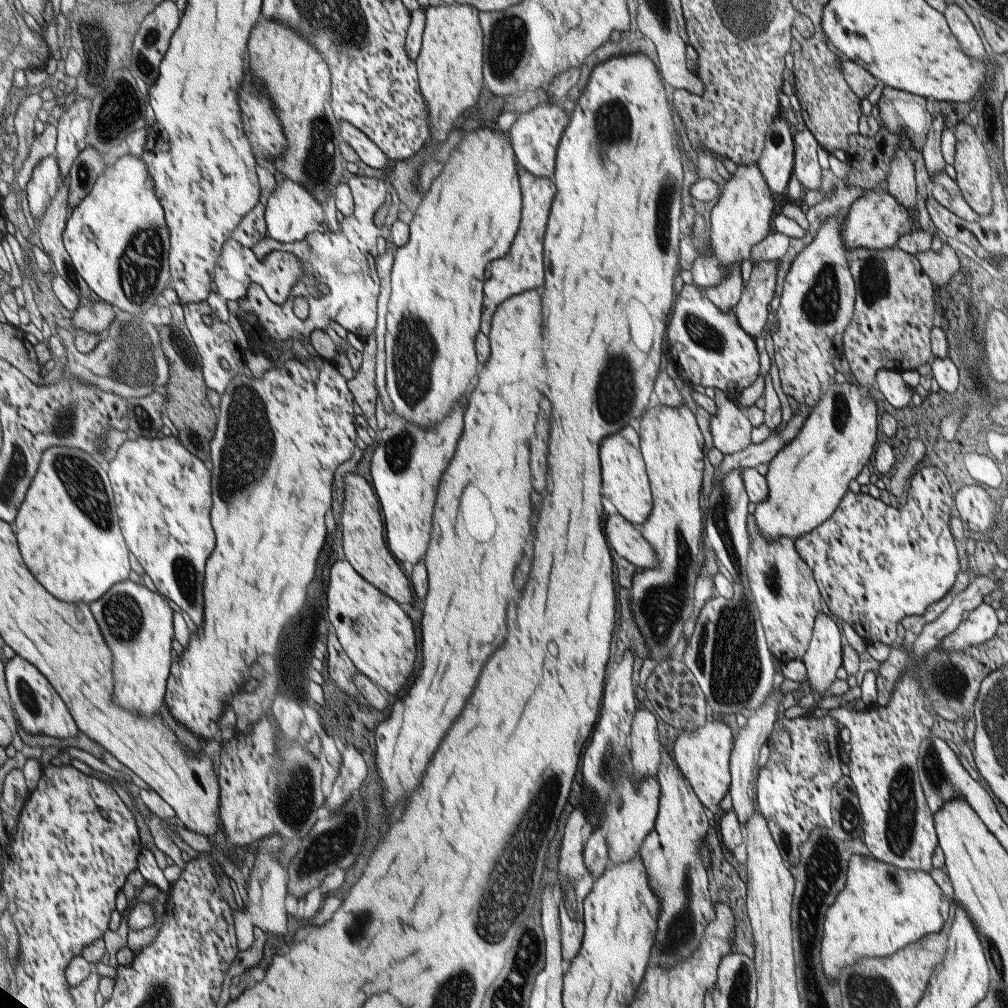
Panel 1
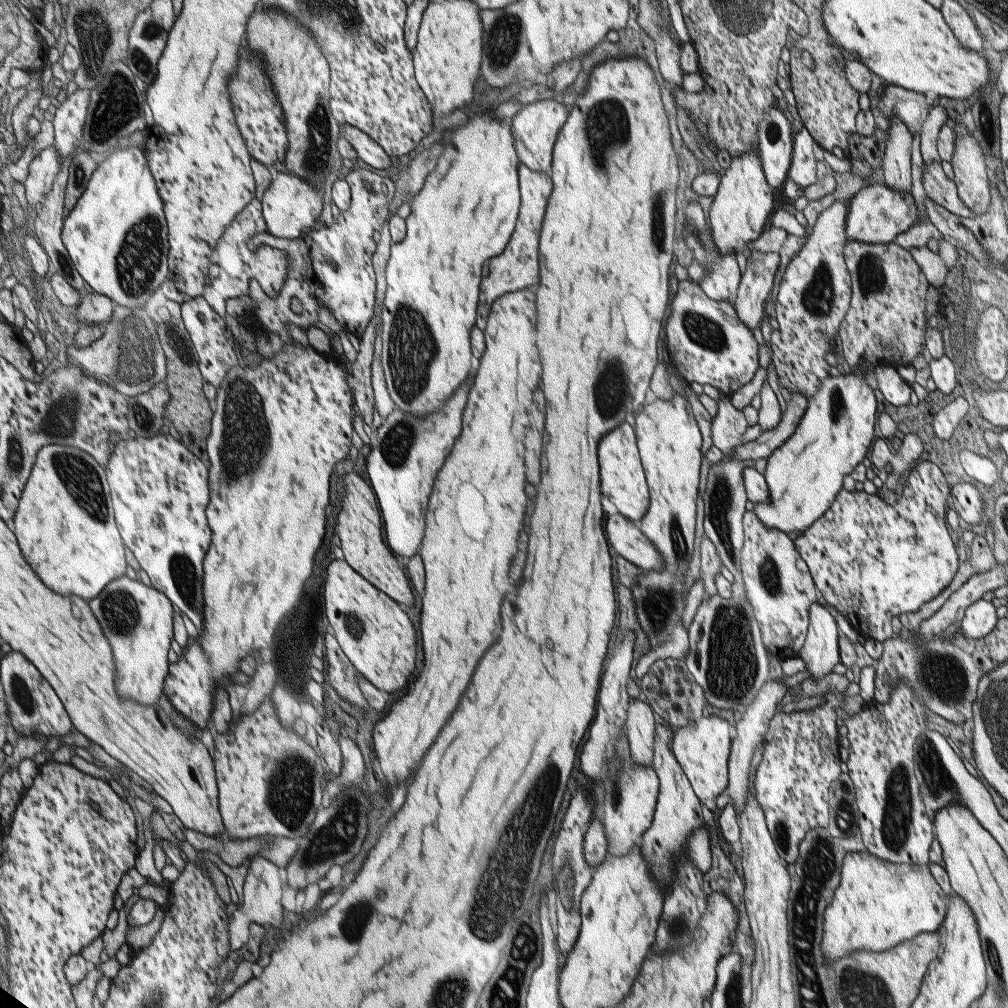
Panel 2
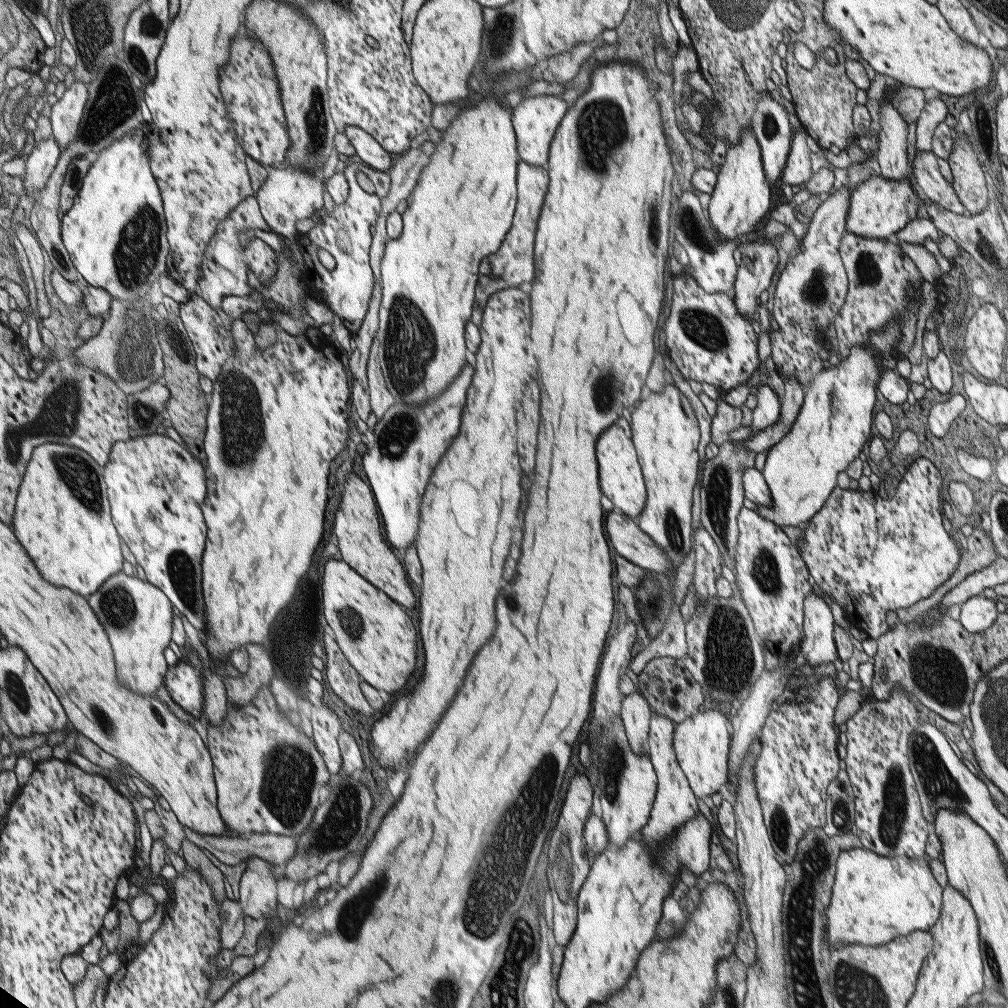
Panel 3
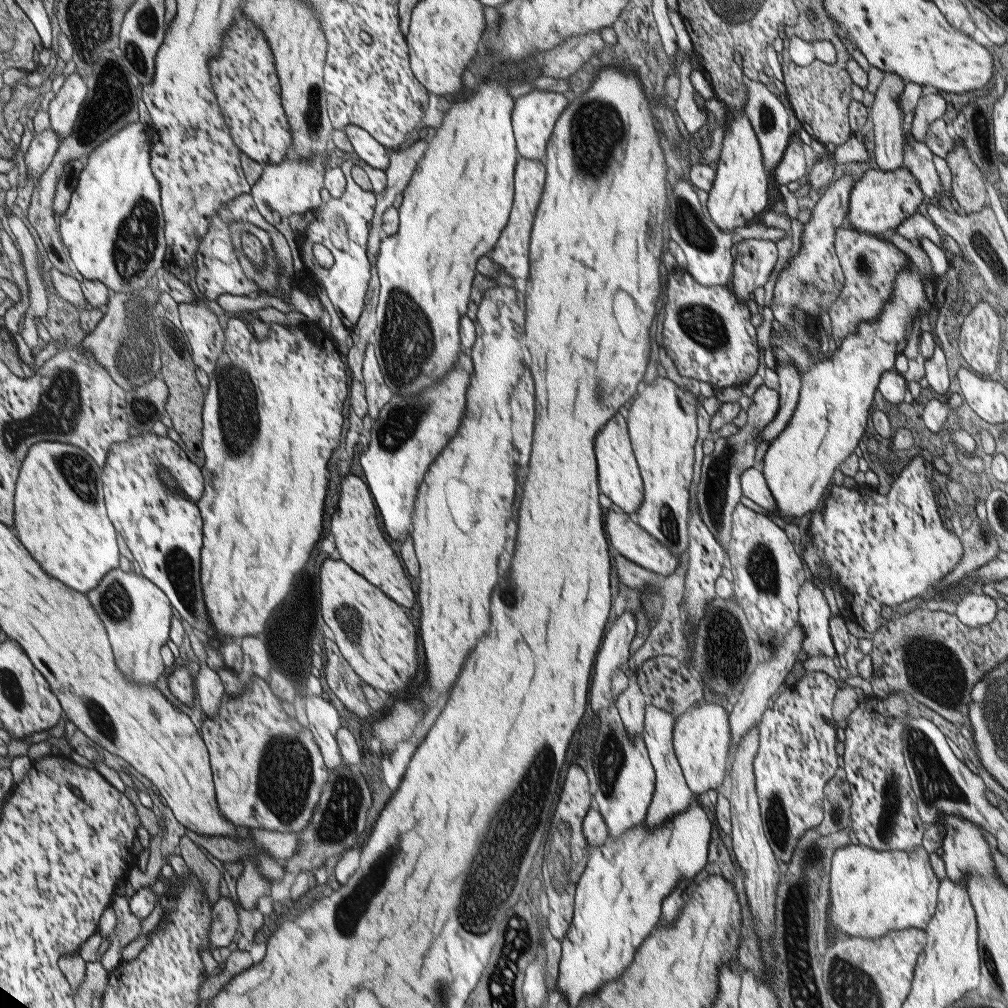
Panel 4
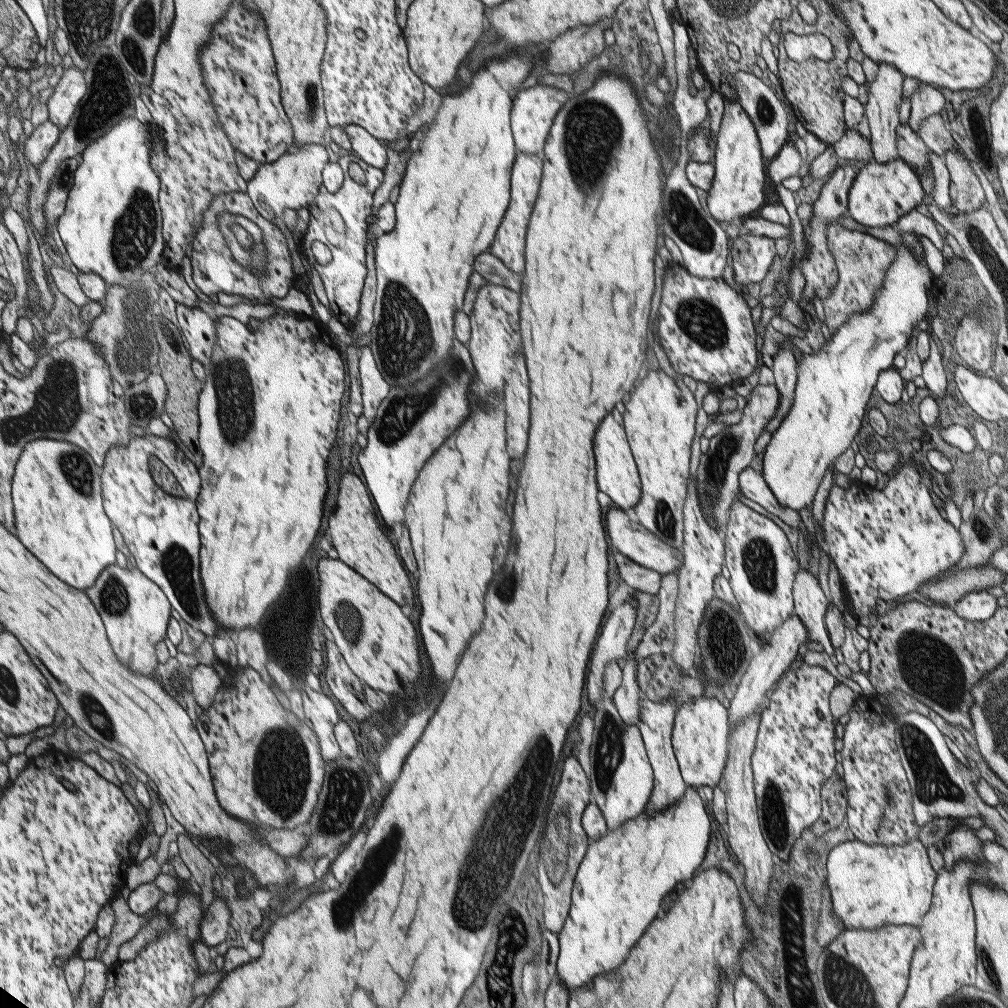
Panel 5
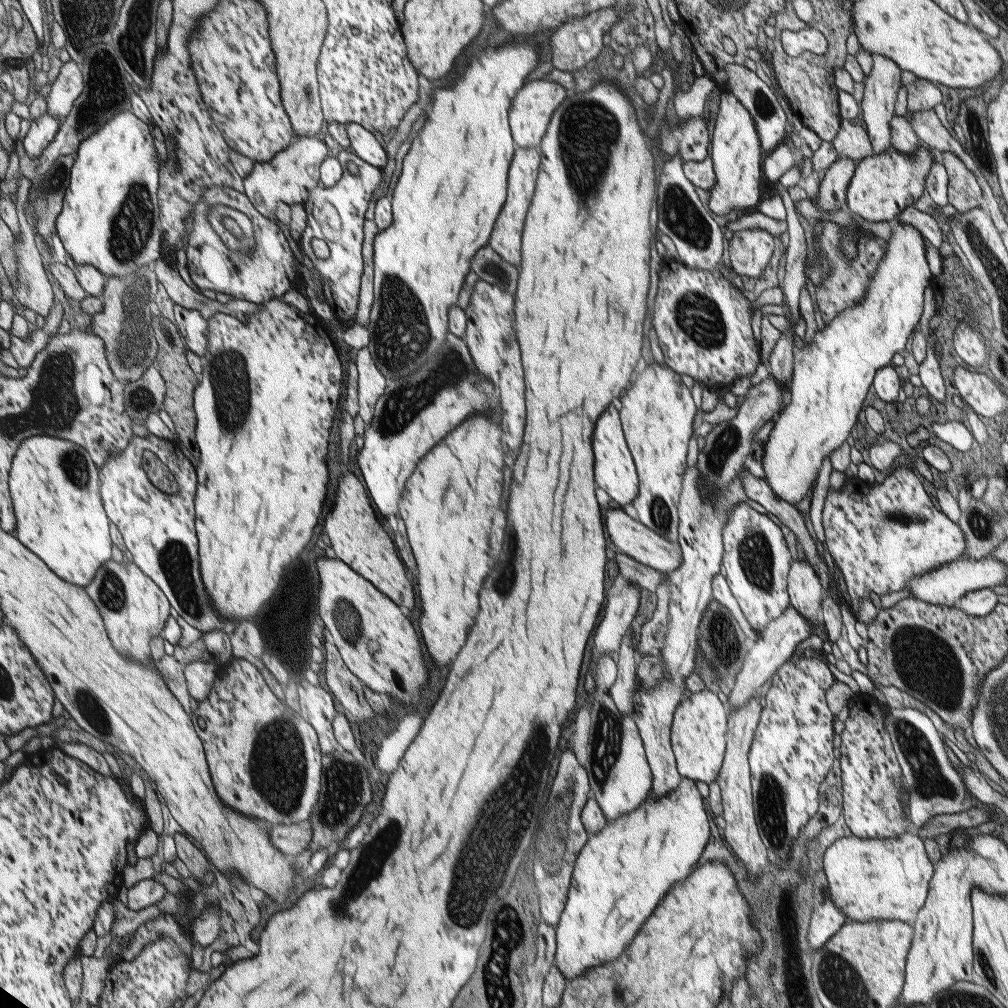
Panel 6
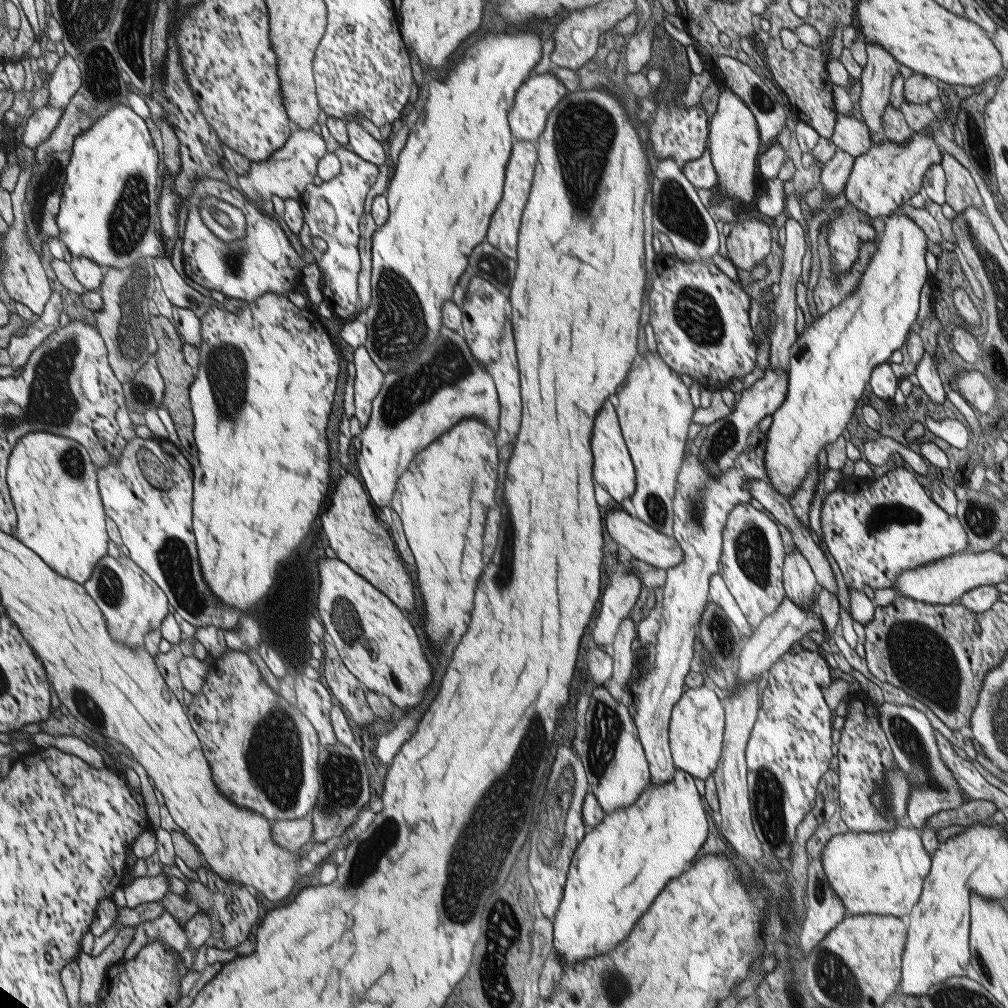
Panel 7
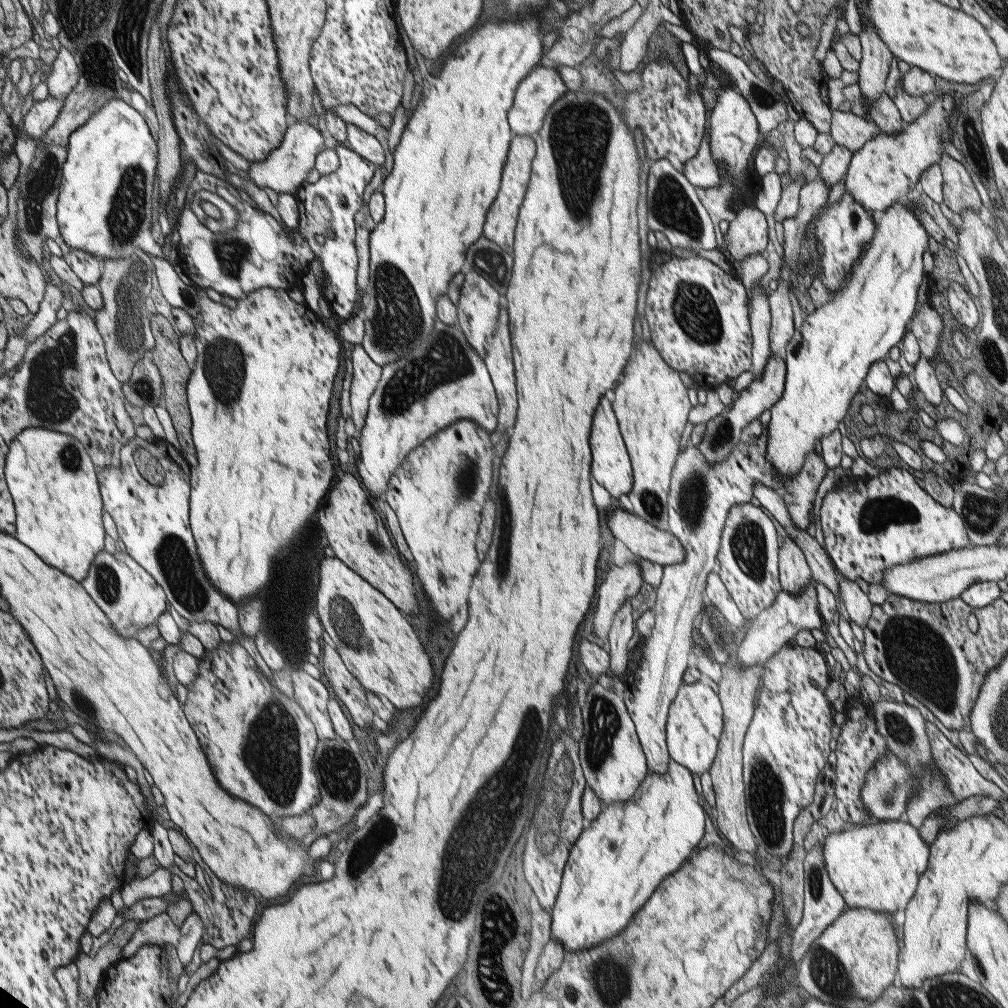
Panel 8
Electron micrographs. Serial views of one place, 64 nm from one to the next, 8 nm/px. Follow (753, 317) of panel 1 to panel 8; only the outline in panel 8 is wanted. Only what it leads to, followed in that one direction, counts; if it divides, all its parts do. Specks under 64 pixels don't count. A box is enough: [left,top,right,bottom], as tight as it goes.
[724,205,770,262]

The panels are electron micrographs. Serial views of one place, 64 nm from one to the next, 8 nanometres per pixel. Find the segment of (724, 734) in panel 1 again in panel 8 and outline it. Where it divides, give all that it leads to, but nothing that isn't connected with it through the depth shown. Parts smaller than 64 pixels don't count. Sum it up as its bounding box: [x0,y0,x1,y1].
[666,681,722,776]

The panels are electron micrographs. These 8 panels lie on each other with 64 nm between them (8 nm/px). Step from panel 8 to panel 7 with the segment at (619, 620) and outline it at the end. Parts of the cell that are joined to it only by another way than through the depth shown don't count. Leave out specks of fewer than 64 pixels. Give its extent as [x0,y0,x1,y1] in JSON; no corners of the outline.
[608,616,637,700]

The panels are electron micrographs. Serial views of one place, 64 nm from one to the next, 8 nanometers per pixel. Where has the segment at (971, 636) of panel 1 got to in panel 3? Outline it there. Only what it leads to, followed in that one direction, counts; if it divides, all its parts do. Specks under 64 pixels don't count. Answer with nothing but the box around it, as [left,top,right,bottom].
[960,594,998,633]

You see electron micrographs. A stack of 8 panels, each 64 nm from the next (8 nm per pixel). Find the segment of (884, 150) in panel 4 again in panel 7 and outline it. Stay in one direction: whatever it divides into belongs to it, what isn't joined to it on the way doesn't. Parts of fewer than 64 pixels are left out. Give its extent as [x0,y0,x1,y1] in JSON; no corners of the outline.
[861,42,898,143]

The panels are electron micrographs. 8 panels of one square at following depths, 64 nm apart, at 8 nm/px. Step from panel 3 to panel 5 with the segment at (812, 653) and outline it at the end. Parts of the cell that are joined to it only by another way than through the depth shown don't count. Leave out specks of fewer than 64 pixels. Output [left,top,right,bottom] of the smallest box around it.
[792,570,835,656]

